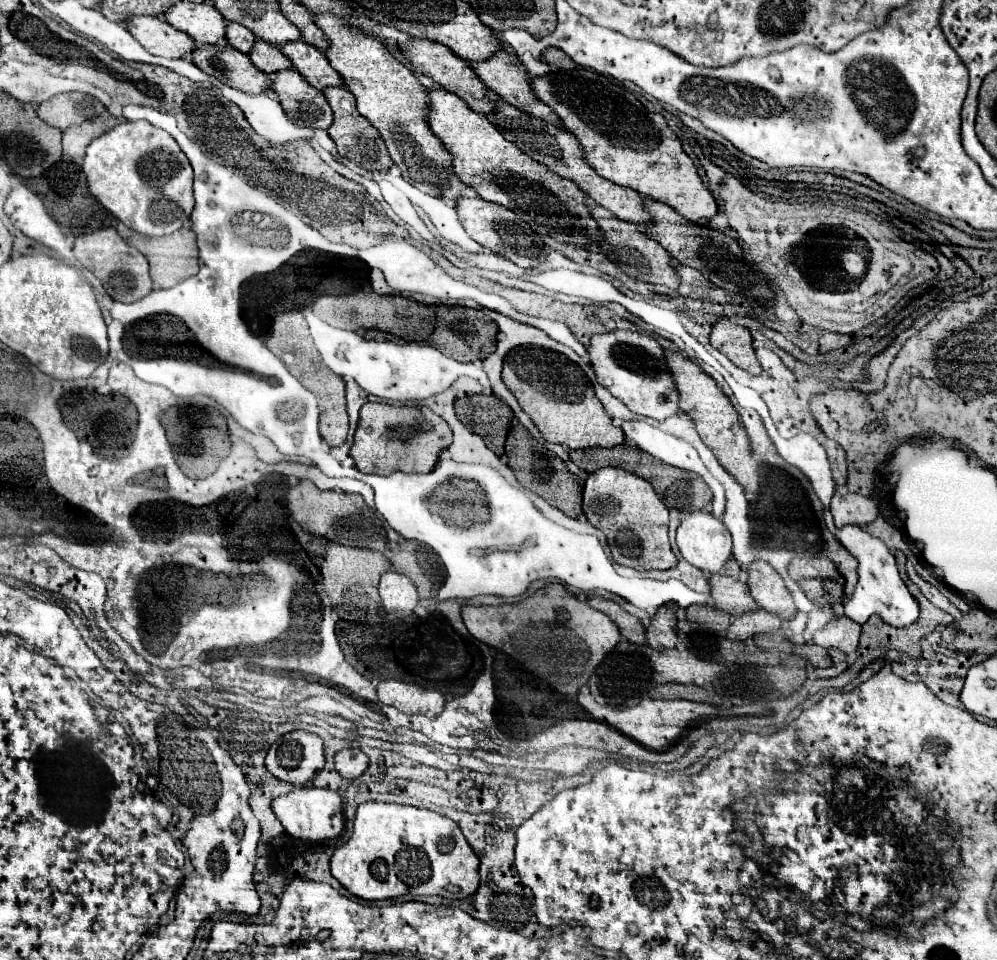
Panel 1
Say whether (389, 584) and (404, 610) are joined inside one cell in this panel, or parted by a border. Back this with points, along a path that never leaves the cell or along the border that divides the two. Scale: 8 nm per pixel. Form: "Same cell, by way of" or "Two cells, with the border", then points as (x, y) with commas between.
Same cell, by way of (395, 594)

